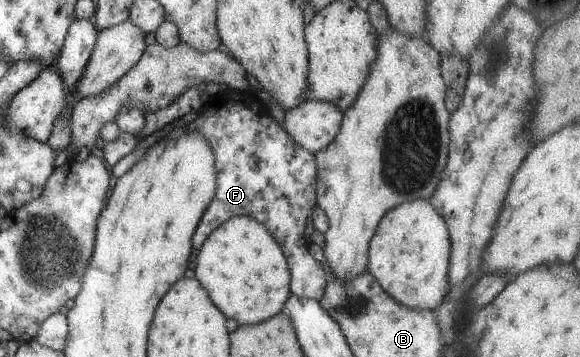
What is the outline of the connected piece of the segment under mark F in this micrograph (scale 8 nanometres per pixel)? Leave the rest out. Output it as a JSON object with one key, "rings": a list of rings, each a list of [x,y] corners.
{"rings":[[[227,89],[213,95],[185,130],[203,136],[213,152],[215,168],[215,191],[195,228],[191,240],[193,248],[198,251],[207,236],[229,218],[249,216],[263,224],[281,248],[290,274],[290,294],[318,301],[323,296],[327,280],[322,264],[309,255],[303,237],[307,216],[316,205],[314,154],[300,148],[284,128],[263,112],[253,92]]]}

